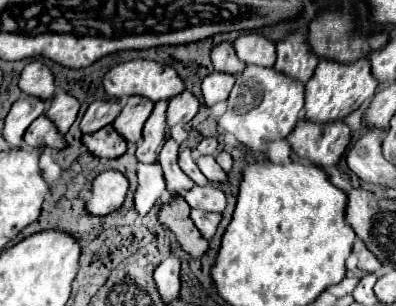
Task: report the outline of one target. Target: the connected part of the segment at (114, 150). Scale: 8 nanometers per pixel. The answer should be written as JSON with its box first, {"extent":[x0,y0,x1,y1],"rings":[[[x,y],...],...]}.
{"extent":[84,125,126,159],"rings":[[[112,125],[92,133],[92,135],[84,135],[84,145],[88,147],[88,151],[96,157],[110,157],[116,159],[120,155],[126,153],[126,141],[124,137],[120,137]]]}

